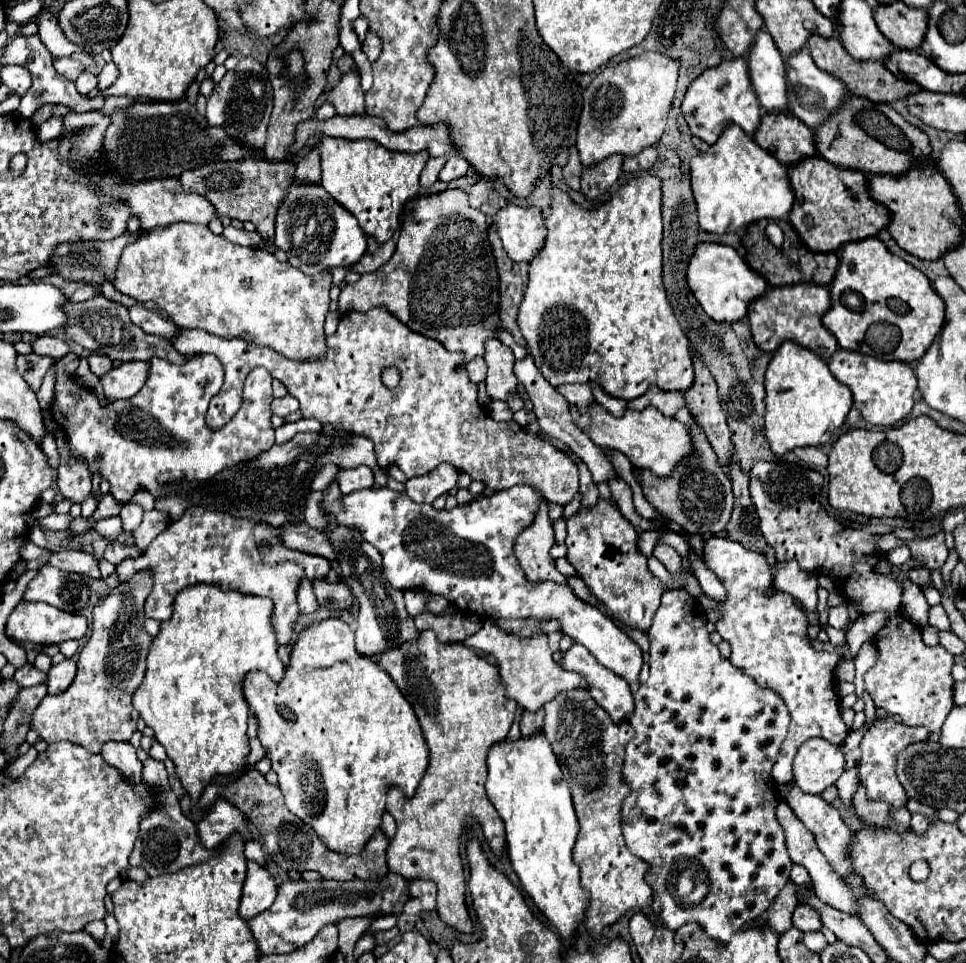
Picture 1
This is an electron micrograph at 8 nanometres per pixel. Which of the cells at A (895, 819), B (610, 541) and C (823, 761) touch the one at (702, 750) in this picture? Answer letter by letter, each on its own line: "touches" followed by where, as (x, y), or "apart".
A: apart
B: touches (656, 611)
C: apart

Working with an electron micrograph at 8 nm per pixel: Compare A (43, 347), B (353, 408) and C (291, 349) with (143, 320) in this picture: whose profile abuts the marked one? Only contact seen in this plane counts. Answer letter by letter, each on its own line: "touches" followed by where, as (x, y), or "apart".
A: apart
B: touches (175, 336)
C: touches (174, 323)

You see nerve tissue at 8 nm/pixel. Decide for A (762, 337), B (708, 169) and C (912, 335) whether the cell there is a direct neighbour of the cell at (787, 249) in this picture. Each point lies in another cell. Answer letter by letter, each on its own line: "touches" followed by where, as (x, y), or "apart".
A: touches (799, 283)
B: touches (754, 222)
C: touches (836, 269)

